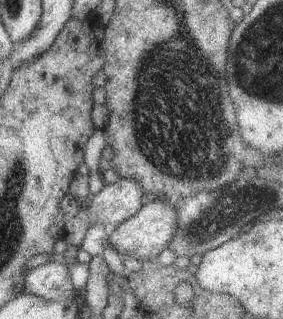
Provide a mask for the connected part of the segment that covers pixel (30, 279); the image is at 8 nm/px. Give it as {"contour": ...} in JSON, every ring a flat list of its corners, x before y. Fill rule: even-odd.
{"contour":[[54,262,31,268,24,275,23,292,54,302,69,299,76,293,71,285,67,265]]}

